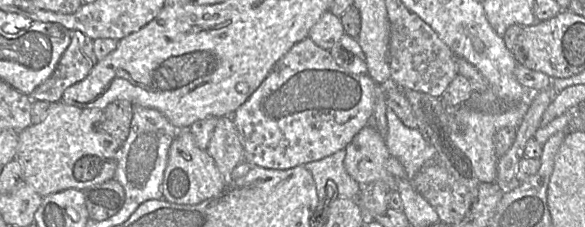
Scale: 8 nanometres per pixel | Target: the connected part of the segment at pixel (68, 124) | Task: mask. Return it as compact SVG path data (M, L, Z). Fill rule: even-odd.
M62 101L51 103L41 123L31 124L19 133L16 158L21 163L24 181L45 197L70 188L85 190L115 179L120 145L101 130L102 116L103 110L98 108L79 108Z

